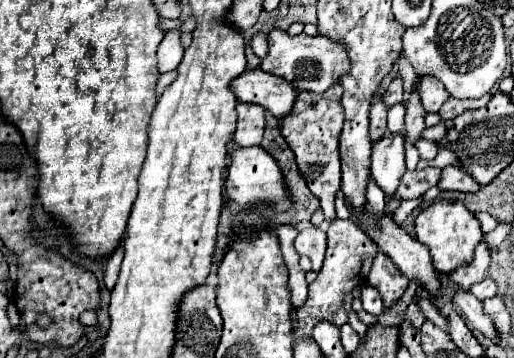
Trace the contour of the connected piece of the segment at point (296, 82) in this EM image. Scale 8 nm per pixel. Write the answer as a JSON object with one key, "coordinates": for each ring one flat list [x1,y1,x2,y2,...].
{"coordinates":[[273,29,273,35,269,35,267,43,269,43,269,55,261,61,261,69,287,79,297,91,325,93,329,87,341,81,343,75,351,71,345,43,337,43,325,35,309,37,301,33,291,37,281,29]]}

